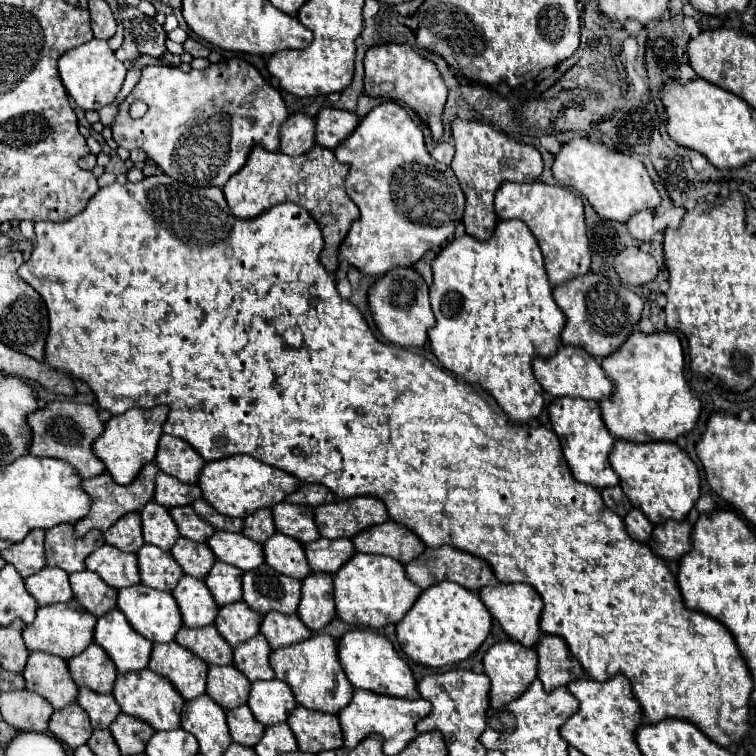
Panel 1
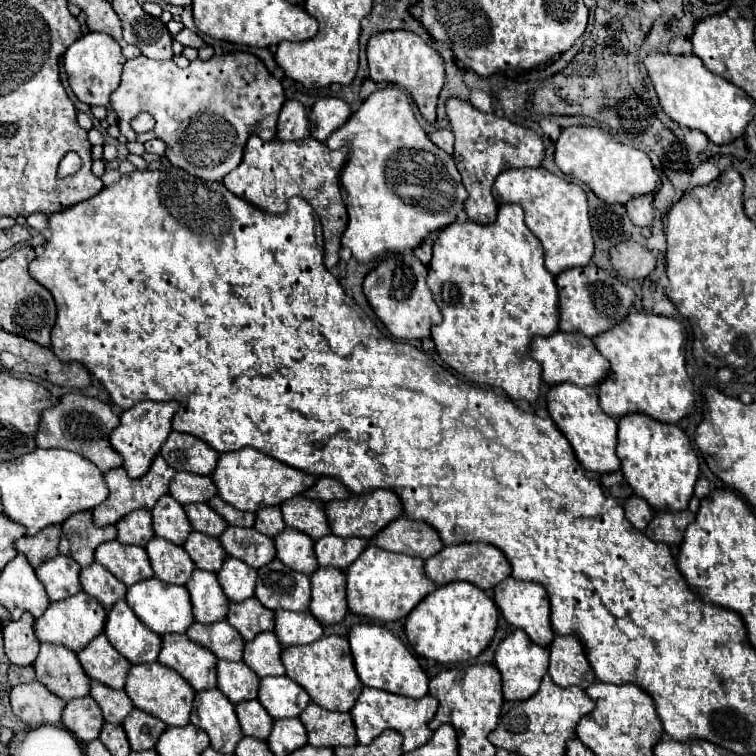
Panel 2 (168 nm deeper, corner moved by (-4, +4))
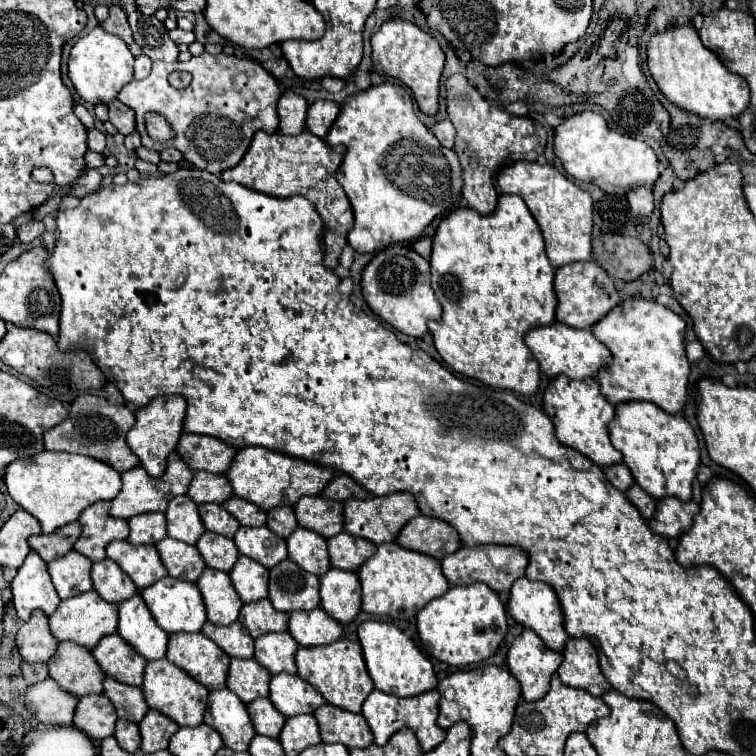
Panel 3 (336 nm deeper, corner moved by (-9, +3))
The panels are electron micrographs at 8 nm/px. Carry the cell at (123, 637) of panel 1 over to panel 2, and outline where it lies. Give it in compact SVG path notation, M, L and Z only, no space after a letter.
M118 600L118 604L108 612L104 634L132 664L154 662L162 648L162 638L140 622L126 600Z

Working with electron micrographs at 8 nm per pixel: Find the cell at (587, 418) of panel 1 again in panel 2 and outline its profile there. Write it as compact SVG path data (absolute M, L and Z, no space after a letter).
M562 382L562 384L556 384L550 388L546 402L548 402L548 412L554 420L554 424L568 438L568 442L572 444L572 448L576 452L576 458L580 460L580 464L586 470L608 474L608 472L616 472L620 468L620 460L614 452L618 424L612 416L602 412L602 408L598 404L596 386L580 388L576 384Z

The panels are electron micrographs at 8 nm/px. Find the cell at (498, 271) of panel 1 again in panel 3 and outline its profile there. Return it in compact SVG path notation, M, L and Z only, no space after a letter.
M501 195L497 209L491 215L479 215L473 209L457 209L453 213L449 213L437 227L437 233L433 237L433 255L431 255L431 285L435 291L437 301L443 307L443 317L441 321L431 321L429 323L429 331L433 335L435 341L435 349L441 355L441 359L455 369L457 373L477 379L489 387L497 387L497 389L509 389L521 395L533 395L539 389L539 363L533 358L527 345L525 345L525 333L529 333L533 327L541 327L541 325L549 325L555 321L555 307L557 307L557 295L555 295L555 269L549 265L547 255L545 255L545 243L543 243L543 235L539 231L539 225L535 223L533 215L529 213L525 201L521 201L521 197L517 195Z

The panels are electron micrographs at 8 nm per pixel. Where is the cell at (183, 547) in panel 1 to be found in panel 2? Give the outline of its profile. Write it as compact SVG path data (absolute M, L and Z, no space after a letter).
M192 532L184 544L184 550L190 554L196 568L208 572L218 572L226 558L226 550L222 548L220 540L202 532Z

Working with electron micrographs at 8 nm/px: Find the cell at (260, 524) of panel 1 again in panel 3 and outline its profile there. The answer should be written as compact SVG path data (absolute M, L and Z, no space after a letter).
M281 505L281 507L273 507L267 511L267 527L287 539L295 529L297 529L297 519L295 519L295 513L293 513L293 507L289 505Z

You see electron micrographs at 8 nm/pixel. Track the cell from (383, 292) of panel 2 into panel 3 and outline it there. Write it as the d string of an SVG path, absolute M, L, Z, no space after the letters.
M391 245L377 253L363 269L361 287L371 311L405 335L423 337L429 333L429 321L441 321L441 305L431 289L429 263L407 245Z

